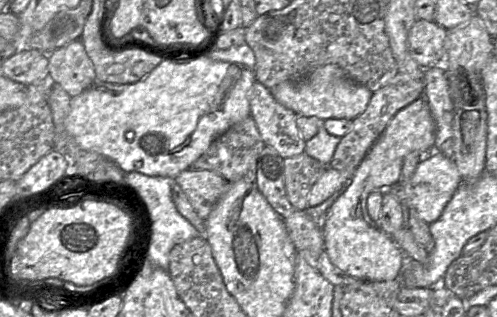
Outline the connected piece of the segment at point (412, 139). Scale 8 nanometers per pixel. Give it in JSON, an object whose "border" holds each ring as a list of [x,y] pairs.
{"border":[[[423,96],[402,108],[391,119],[321,220],[324,250],[337,268],[362,281],[391,281],[398,278],[403,251],[369,217],[367,198],[372,191],[393,187],[400,180],[404,157],[412,151],[424,154],[436,151],[434,142],[434,121]]]}

